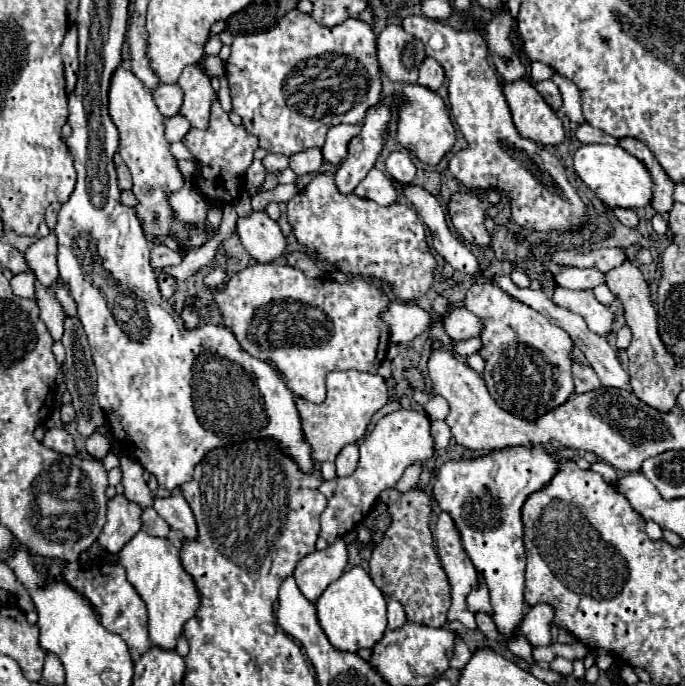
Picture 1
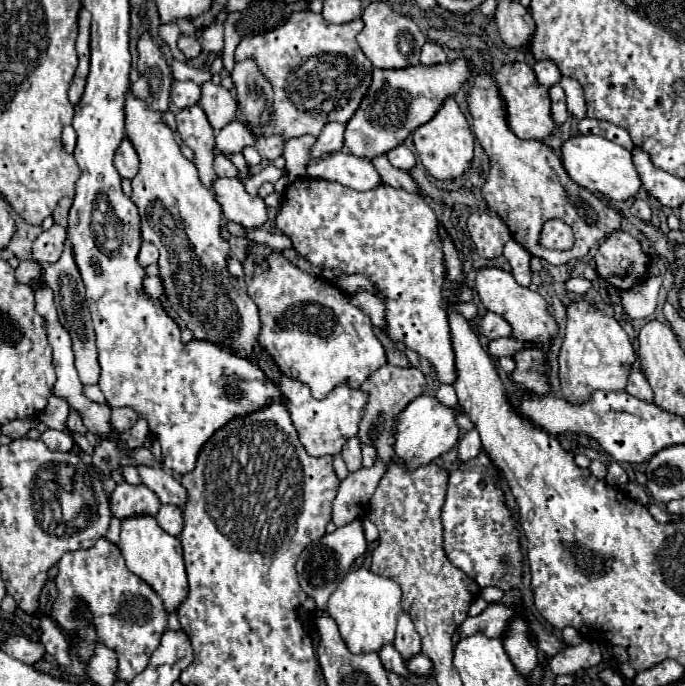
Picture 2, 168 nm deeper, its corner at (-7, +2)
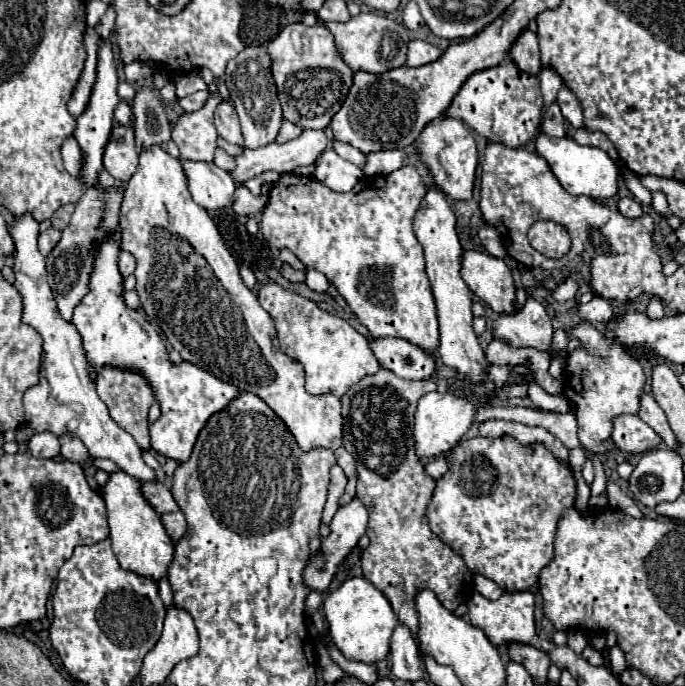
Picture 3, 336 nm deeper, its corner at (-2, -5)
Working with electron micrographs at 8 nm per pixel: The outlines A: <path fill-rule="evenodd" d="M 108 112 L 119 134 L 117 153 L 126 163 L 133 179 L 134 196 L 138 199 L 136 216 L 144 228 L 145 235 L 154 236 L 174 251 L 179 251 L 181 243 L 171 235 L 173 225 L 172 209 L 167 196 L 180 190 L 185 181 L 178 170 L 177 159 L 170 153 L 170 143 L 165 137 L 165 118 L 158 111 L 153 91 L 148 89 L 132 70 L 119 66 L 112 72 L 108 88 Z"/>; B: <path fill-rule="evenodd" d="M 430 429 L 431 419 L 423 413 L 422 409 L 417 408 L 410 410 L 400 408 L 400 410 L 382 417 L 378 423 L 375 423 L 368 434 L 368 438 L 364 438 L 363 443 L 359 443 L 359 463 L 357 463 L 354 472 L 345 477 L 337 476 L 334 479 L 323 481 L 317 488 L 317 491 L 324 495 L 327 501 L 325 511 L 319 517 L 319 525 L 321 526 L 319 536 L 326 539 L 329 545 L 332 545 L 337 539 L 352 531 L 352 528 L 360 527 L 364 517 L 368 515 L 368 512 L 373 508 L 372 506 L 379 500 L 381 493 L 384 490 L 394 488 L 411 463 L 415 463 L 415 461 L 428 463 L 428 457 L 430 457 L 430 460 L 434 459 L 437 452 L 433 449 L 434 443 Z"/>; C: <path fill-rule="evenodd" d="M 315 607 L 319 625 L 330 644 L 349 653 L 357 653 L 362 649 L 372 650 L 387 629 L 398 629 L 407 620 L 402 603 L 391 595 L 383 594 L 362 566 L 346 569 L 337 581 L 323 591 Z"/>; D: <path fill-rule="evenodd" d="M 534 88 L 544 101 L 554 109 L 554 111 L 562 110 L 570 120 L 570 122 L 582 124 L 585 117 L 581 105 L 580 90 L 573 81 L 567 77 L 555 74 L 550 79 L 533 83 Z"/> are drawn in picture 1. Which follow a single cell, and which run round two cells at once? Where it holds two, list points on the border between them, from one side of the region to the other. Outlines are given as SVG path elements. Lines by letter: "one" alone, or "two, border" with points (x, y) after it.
A: one
B: one
C: two, border (384, 594), (386, 611), (387, 628)
D: two, border (551, 78), (551, 81), (561, 95), (561, 109)

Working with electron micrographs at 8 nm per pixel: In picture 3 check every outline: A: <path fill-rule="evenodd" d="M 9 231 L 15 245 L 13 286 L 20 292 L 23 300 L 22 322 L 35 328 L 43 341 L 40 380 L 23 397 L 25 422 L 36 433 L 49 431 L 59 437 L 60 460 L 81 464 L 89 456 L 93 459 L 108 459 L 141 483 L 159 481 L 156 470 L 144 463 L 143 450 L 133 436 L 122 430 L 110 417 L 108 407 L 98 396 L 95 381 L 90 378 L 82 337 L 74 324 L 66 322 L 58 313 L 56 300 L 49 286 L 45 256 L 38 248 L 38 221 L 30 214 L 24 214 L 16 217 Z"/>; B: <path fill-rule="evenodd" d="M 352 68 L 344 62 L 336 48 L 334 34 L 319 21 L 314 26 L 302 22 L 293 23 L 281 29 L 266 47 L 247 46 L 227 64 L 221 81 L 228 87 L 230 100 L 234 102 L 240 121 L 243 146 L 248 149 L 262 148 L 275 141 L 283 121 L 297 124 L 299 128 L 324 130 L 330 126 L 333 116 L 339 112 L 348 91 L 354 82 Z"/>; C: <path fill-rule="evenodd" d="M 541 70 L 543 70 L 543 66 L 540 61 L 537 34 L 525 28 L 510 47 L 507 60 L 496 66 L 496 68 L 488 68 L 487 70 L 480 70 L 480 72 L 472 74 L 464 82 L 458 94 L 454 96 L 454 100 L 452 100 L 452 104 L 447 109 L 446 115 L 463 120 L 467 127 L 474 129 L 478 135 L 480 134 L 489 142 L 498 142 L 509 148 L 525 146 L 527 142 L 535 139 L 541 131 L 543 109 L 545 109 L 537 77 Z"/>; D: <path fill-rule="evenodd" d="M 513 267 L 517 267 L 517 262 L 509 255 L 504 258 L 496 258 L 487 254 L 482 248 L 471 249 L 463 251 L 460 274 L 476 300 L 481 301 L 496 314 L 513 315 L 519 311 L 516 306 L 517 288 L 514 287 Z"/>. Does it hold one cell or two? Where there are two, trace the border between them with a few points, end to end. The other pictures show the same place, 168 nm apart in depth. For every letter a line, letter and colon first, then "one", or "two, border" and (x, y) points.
A: two, border (58, 436), (66, 430), (70, 434), (75, 435), (85, 446), (89, 455)
B: two, border (265, 47), (264, 51), (270, 61), (270, 72), (283, 120)
C: two, border (507, 60), (513, 61), (523, 71), (536, 76)
D: one

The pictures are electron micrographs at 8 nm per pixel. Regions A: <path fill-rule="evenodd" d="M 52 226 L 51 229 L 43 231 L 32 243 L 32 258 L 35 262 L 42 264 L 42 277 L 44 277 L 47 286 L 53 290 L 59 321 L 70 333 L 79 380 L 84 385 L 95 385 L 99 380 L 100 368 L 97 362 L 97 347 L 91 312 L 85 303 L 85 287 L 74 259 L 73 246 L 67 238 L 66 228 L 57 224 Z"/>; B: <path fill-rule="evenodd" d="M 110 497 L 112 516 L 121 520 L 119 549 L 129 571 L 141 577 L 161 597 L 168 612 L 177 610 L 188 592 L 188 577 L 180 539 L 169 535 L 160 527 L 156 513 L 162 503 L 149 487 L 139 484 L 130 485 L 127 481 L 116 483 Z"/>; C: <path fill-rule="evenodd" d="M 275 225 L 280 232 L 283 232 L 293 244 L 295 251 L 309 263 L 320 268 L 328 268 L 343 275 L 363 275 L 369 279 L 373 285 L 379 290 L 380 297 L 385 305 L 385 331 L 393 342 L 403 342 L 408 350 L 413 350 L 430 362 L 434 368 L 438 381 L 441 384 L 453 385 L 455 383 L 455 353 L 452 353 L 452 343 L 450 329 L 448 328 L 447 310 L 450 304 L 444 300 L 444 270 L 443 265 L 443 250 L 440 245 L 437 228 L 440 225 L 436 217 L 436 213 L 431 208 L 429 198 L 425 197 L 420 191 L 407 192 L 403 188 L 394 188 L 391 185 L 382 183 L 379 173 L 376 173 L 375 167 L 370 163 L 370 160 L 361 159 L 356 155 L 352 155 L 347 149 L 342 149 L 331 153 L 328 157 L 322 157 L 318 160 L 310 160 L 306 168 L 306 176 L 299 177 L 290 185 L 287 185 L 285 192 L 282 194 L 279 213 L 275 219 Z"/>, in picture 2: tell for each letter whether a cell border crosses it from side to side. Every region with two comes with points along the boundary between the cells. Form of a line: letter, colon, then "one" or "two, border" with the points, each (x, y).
A: two, border (66, 237), (58, 259), (42, 264)
B: two, border (155, 516), (149, 513), (134, 513), (121, 520)
C: two, border (306, 176), (336, 181), (356, 190), (366, 190), (382, 184)

